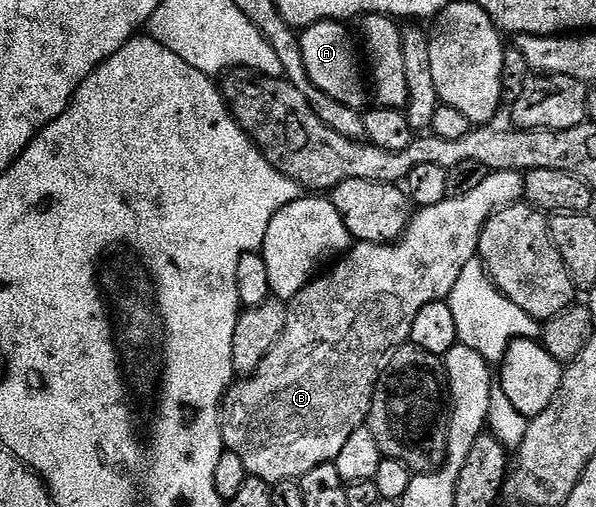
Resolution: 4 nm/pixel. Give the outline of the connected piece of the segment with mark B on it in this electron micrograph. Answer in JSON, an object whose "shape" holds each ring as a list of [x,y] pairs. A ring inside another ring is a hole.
{"shape":[[[491,171],[472,193],[452,195],[440,205],[421,208],[397,243],[355,242],[333,264],[334,271],[327,270],[311,279],[303,291],[289,300],[286,328],[280,333],[280,341],[272,345],[272,353],[260,361],[260,369],[254,375],[239,378],[222,399],[222,441],[225,450],[244,461],[247,476],[273,485],[301,480],[316,465],[333,463],[348,437],[369,420],[374,390],[390,356],[410,343],[416,313],[424,305],[449,300],[452,285],[456,285],[464,265],[478,254],[484,225],[496,213],[523,202],[525,193],[523,172]]]}

